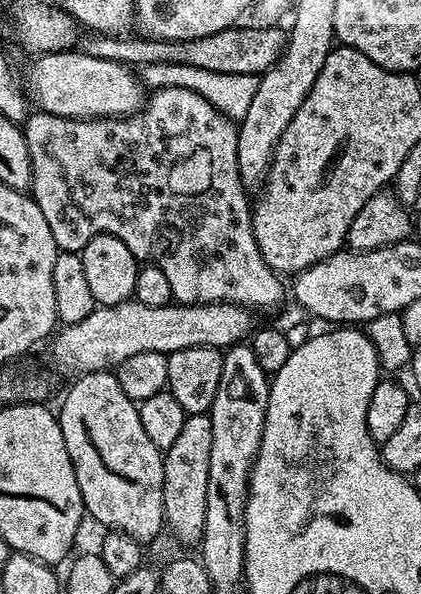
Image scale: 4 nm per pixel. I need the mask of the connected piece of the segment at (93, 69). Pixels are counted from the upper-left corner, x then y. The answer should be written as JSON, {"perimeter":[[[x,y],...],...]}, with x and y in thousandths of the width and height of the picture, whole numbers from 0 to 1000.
{"perimeter":[[[190,86],[100,89],[76,98],[64,157],[100,190],[143,197],[304,197],[340,175],[340,145],[309,111]]]}

